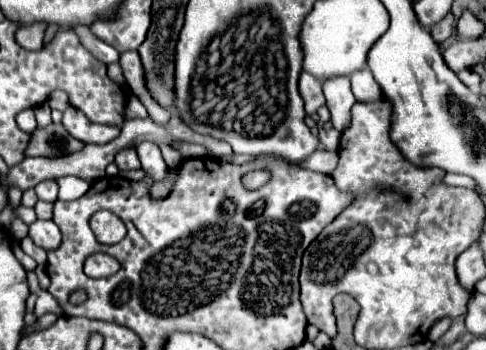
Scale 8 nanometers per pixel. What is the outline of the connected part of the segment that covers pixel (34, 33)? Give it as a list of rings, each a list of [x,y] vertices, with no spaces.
[[[34,24],[34,26],[26,26],[26,28],[18,28],[16,42],[22,48],[26,48],[26,50],[40,50],[42,48],[44,30],[46,30],[44,24]]]

